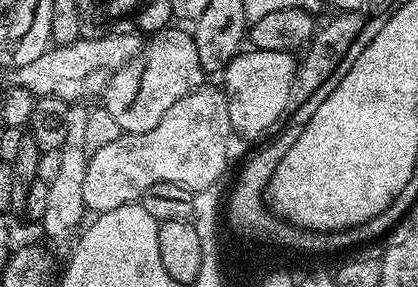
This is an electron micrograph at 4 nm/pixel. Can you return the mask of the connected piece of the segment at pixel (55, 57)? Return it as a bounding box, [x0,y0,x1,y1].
[19,33,137,105]

